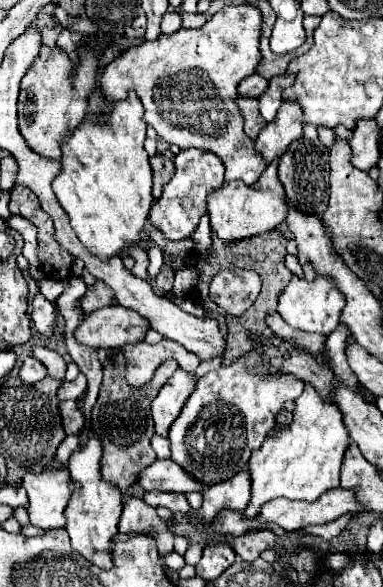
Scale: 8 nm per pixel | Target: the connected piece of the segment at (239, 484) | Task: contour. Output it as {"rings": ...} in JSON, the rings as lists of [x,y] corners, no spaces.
{"rings":[[[240,471],[228,481],[206,487],[202,491],[202,497],[204,499],[202,499],[200,509],[188,511],[186,517],[190,519],[190,523],[196,523],[196,519],[200,519],[204,525],[212,525],[214,517],[224,509],[228,511],[246,509],[250,501],[250,477],[246,471]]]}

